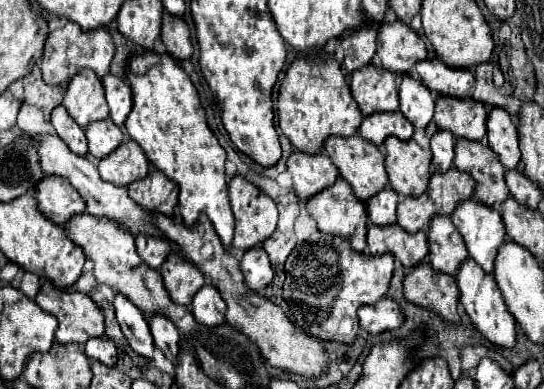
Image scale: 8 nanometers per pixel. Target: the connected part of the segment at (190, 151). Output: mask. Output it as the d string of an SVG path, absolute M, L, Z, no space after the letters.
M153 50L135 52L129 58L129 72L127 82L133 90L133 110L129 118L125 120L127 134L131 140L135 140L147 154L149 162L159 168L163 174L167 174L171 180L179 184L179 214L185 224L193 224L199 218L199 212L205 212L215 232L219 234L225 248L229 248L233 238L233 212L231 202L227 196L227 180L225 180L225 150L217 142L215 134L209 130L205 120L205 110L199 102L199 94L187 76L187 72L179 66L179 62L171 54L157 54Z

